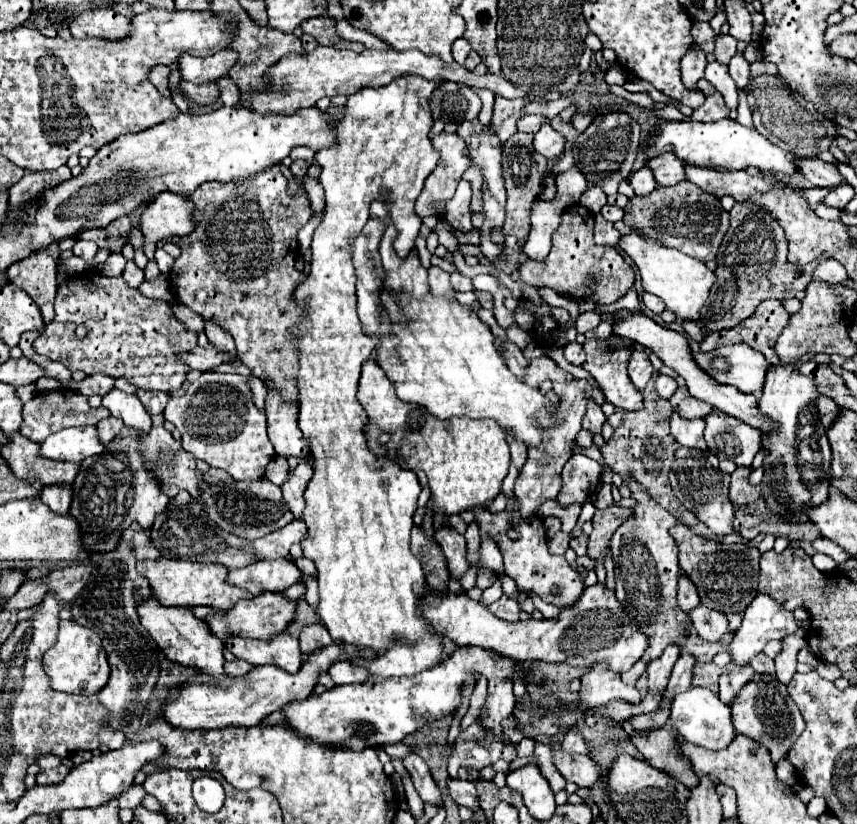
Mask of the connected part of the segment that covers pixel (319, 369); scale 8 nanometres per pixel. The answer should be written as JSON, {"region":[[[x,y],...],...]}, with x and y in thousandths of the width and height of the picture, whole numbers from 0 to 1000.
{"region":[[[469,92],[453,104],[422,107],[406,117],[404,136],[394,150],[394,175],[369,184],[369,197],[376,201],[373,223],[378,226],[380,235],[380,255],[364,289],[362,333],[343,354],[343,369],[355,374],[355,383],[338,398],[338,405],[348,415],[350,442],[345,454],[350,478],[348,517],[352,522],[352,532],[359,536],[362,561],[366,563],[366,578],[355,597],[357,619],[352,631],[359,638],[359,653],[352,655],[352,667],[355,675],[366,680],[371,689],[373,731],[369,748],[392,777],[436,791],[434,799],[413,796],[408,806],[425,808],[432,820],[439,823],[478,823],[492,813],[511,808],[511,803],[518,799],[516,772],[509,769],[497,750],[490,748],[490,721],[483,718],[483,711],[497,714],[490,680],[478,667],[478,643],[483,638],[481,626],[488,617],[490,585],[481,570],[469,570],[462,561],[436,553],[422,522],[427,500],[415,483],[415,471],[420,447],[434,434],[439,415],[425,408],[415,381],[415,325],[408,318],[408,289],[415,289],[427,274],[432,248],[436,243],[450,243],[450,252],[460,277],[464,279],[460,291],[462,308],[474,313],[483,301],[488,279],[492,274],[490,262],[483,257],[483,245],[513,192],[499,170],[499,160],[506,150],[499,119],[511,102],[513,100],[495,97],[490,92]]]}

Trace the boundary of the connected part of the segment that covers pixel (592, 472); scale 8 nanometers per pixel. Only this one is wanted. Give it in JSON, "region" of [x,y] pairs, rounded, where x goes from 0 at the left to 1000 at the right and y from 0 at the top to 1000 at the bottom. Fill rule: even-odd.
{"region":[[[670,551],[656,570],[658,590],[649,604],[651,612],[653,614],[663,614],[670,609],[681,612],[700,587],[700,573],[702,568],[698,561],[688,558],[681,551]]]}

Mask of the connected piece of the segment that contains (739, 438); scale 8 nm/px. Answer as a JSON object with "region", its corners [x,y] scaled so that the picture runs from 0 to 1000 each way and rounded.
{"region":[[[826,502],[821,532],[831,551],[840,558],[854,558],[859,566],[875,566],[889,544],[887,522],[849,502]]]}

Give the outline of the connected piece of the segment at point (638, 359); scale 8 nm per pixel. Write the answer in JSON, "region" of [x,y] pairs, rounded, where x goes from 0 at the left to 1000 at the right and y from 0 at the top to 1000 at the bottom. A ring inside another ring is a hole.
{"region":[[[740,425],[740,430],[735,432],[735,439],[733,439],[733,454],[735,454],[735,461],[737,466],[749,473],[754,468],[754,464],[761,459],[761,442],[756,437],[756,430],[751,425]]]}

